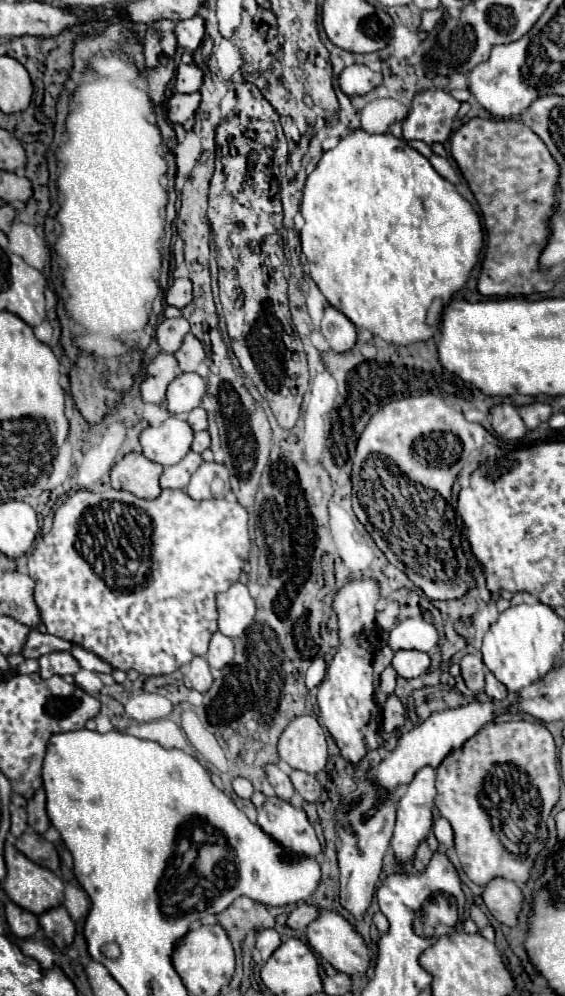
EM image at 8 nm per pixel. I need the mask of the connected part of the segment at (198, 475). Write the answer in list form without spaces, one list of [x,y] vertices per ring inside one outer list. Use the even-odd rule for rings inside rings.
[[[203,463],[191,475],[191,483],[187,487],[187,493],[195,501],[203,501],[203,499],[221,497],[227,491],[227,485],[229,485],[229,471],[225,469],[225,465]],[[215,483],[219,483],[219,485],[215,487]]]

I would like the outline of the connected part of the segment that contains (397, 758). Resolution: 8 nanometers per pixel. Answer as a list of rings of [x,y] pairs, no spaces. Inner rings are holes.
[[[473,701],[469,705],[431,713],[423,723],[415,725],[411,731],[407,731],[399,737],[397,747],[375,769],[371,769],[369,779],[375,785],[379,785],[381,789],[385,789],[389,795],[395,795],[395,791],[399,787],[405,787],[407,783],[413,781],[413,777],[419,769],[423,769],[427,765],[437,767],[441,763],[441,759],[445,759],[445,755],[449,755],[449,751],[461,747],[477,731],[481,731],[485,725],[489,725],[493,721],[493,717],[499,713],[501,713],[501,709],[493,701],[485,701],[485,703]]]

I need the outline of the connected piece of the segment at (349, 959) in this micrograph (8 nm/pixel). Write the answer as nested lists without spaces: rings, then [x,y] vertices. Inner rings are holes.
[[[321,911],[317,915],[317,919],[313,919],[307,925],[307,943],[311,945],[311,949],[315,953],[319,953],[325,961],[329,961],[339,973],[345,973],[349,977],[363,977],[367,967],[369,967],[369,953],[367,947],[361,939],[361,935],[357,933],[357,929],[343,919],[339,913],[335,911]]]

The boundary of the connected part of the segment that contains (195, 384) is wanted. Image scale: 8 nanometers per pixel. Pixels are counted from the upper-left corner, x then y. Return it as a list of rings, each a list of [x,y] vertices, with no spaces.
[[[181,373],[167,387],[167,411],[173,415],[189,413],[191,409],[201,405],[205,391],[207,385],[203,377],[199,377],[197,373]]]

